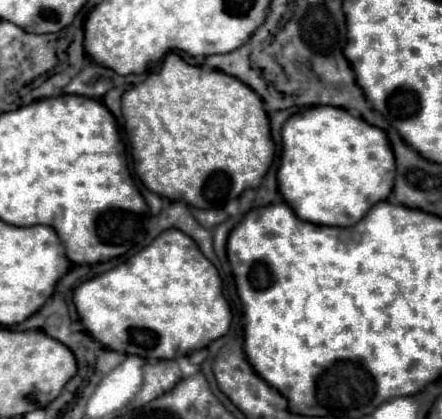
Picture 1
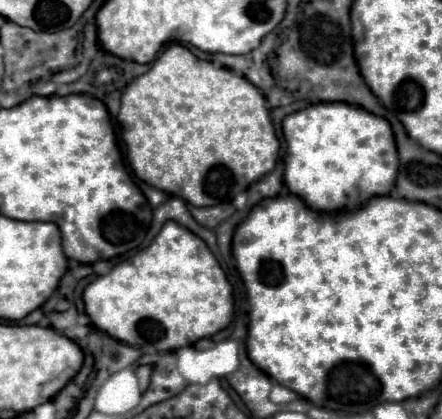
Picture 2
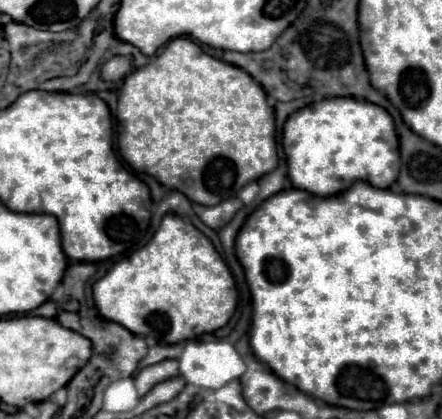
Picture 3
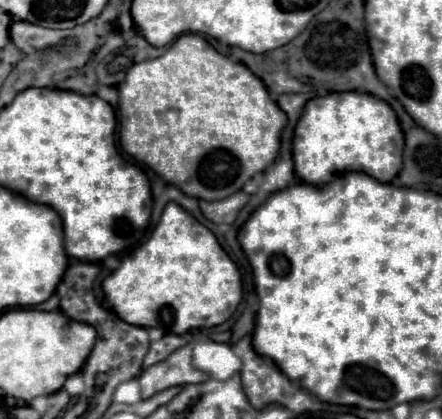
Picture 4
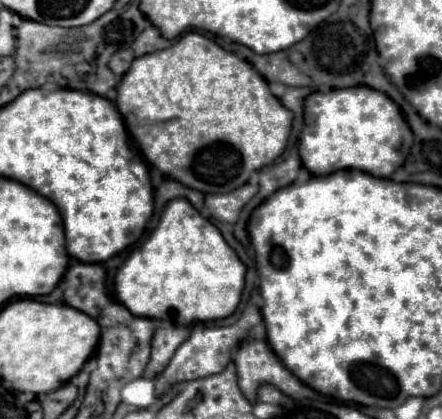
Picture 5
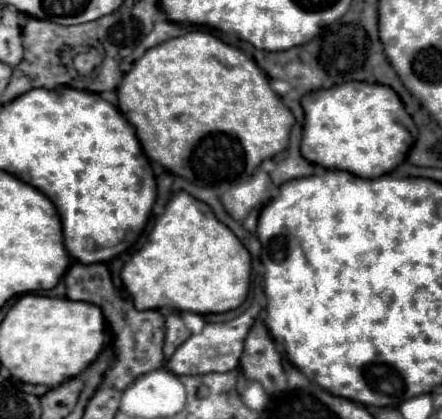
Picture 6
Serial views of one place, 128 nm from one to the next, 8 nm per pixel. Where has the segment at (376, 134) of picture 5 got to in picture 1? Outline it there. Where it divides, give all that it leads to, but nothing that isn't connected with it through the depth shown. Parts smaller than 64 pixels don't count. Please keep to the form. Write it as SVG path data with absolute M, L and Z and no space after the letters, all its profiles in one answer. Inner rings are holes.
M312 106L290 116L282 128L282 158L278 168L278 188L298 218L326 226L354 226L366 212L388 198L394 186L396 162L386 134L380 128L354 118L336 106Z

